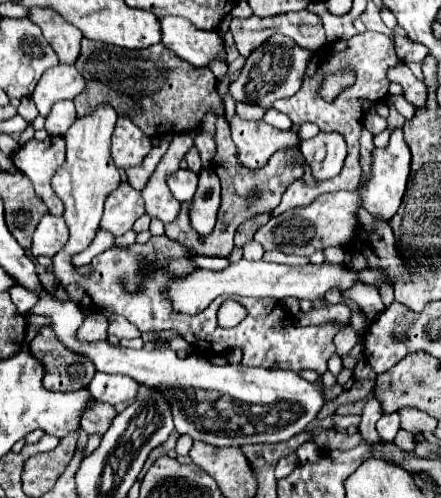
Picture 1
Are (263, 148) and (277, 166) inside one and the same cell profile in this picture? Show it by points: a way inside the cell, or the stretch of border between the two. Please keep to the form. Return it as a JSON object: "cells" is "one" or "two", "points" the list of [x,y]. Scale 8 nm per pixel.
{"cells":"two","points":[[229,120],[231,138],[237,149],[239,166],[245,167],[247,170],[258,170],[265,167],[270,157],[279,150],[298,147]]}

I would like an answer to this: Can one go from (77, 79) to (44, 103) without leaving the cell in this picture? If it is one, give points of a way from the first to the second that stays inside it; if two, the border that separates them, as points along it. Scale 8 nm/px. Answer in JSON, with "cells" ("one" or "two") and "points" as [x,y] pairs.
{"cells":"one","points":[[66,90]]}

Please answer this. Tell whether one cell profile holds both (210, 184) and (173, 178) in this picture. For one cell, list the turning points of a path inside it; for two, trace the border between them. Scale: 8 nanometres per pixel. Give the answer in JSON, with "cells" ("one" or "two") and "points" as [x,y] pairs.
{"cells":"two","points":[[187,204],[192,200],[192,197],[194,197],[194,195],[196,194],[196,189],[199,183],[199,174]]}

